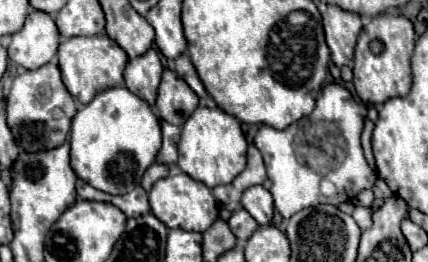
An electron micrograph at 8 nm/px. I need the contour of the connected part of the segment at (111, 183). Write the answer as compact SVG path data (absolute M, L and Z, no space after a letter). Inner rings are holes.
M107 88L71 122L71 166L75 174L103 192L131 192L161 148L161 126L151 106L127 88ZM129 172L129 178L127 178Z

